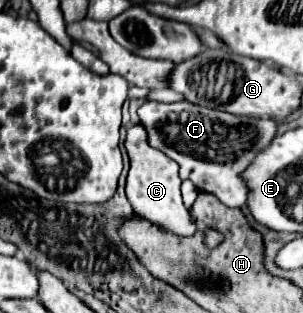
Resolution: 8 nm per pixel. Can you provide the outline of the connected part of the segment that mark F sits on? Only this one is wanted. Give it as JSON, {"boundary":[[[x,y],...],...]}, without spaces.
{"boundary":[[[188,101],[144,103],[138,109],[138,117],[148,131],[148,143],[180,165],[180,179],[190,179],[198,191],[212,193],[226,207],[244,207],[248,197],[246,183],[236,181],[242,181],[240,173],[276,135],[276,121],[272,119],[236,117]]]}

